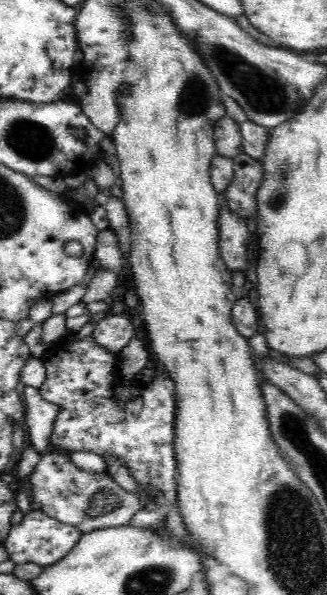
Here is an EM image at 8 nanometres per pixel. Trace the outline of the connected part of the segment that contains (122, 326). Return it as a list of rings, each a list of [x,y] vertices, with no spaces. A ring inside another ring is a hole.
[[[107,314],[100,317],[91,335],[98,345],[108,349],[108,353],[114,353],[118,359],[122,348],[136,337],[136,331],[132,322],[124,315]]]

